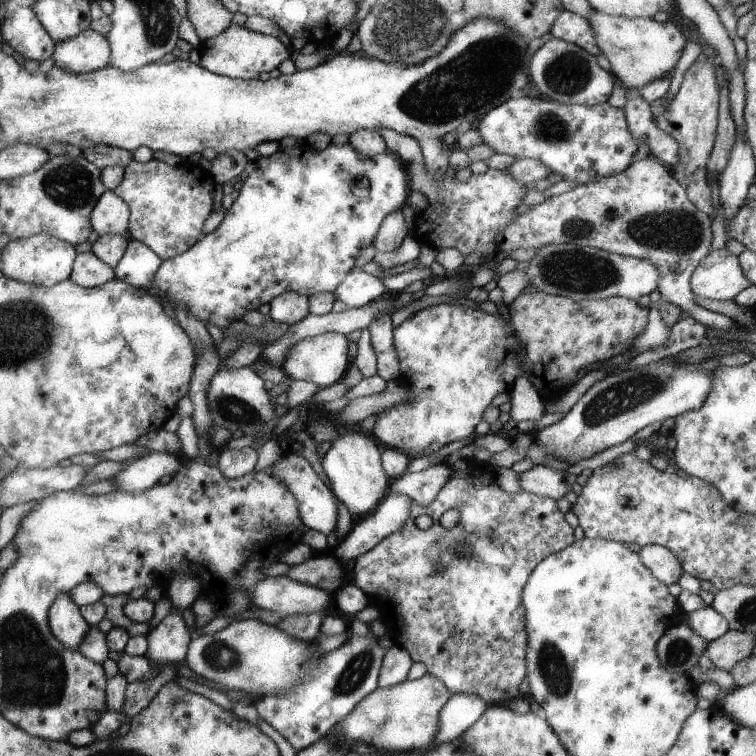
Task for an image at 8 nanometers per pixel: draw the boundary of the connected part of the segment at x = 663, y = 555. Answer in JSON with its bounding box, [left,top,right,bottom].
[639,545,683,587]

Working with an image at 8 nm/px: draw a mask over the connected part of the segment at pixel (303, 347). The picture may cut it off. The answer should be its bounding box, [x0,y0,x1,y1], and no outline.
[281,332,349,387]

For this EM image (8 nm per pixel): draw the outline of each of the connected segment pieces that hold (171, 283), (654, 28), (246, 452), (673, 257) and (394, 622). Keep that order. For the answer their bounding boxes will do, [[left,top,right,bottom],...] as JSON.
[[146,142,411,330],[587,10,686,89],[217,447,258,480],[498,154,747,330],[349,457,574,705]]

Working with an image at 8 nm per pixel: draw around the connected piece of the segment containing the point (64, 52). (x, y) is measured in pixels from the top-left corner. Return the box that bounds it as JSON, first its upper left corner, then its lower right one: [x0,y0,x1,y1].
[52,29,111,73]

